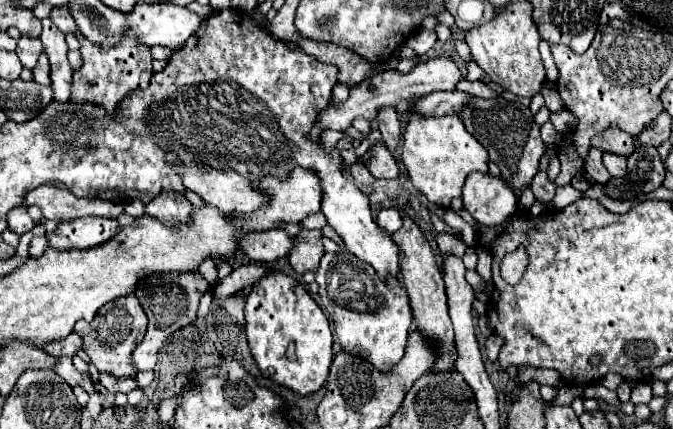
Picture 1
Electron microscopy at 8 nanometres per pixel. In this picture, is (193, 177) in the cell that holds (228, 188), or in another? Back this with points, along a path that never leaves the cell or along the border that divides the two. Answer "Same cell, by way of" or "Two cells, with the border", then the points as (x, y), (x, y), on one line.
Same cell, by way of (211, 183)

